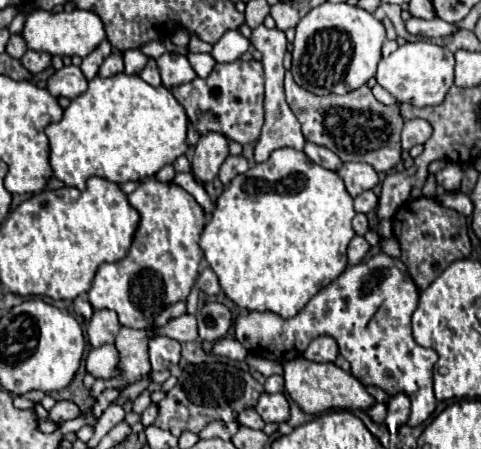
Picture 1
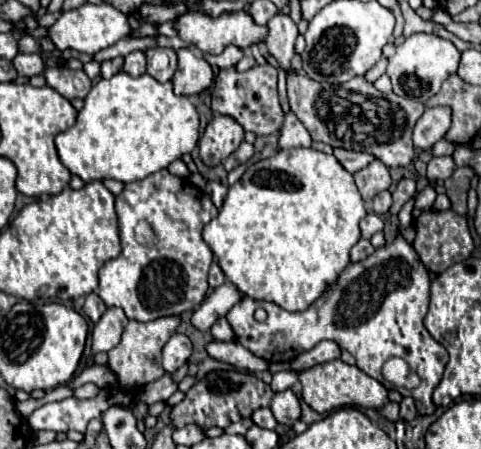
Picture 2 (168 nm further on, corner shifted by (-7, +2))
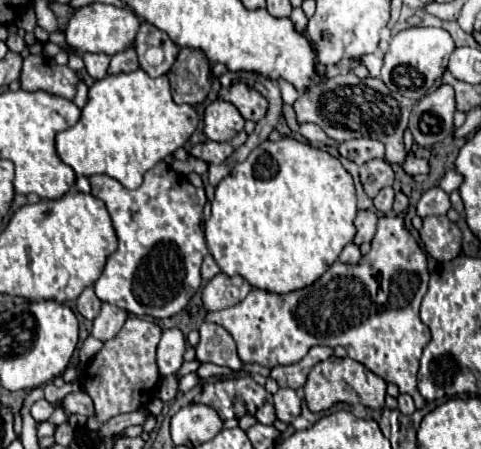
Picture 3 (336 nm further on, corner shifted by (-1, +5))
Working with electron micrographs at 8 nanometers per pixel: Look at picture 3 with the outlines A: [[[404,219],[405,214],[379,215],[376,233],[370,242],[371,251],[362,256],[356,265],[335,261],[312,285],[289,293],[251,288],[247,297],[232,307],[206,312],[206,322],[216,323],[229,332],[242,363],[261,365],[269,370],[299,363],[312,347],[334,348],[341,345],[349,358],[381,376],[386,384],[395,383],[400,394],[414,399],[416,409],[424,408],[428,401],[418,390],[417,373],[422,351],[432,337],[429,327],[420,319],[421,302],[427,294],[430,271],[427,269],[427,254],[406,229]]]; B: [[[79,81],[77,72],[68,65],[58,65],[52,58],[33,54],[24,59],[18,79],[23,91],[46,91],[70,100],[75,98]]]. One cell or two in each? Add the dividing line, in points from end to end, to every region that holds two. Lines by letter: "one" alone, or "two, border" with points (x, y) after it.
A: one
B: one

